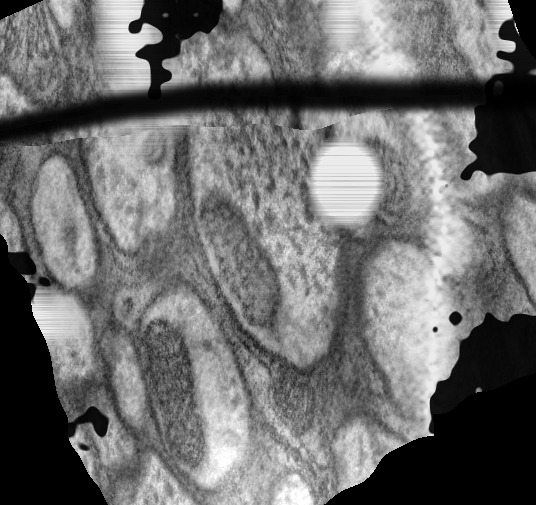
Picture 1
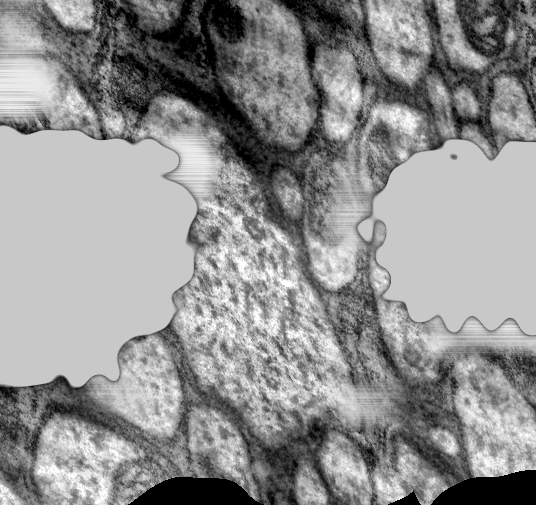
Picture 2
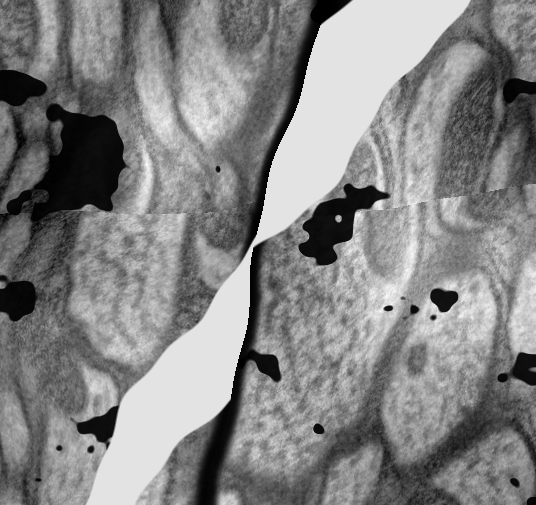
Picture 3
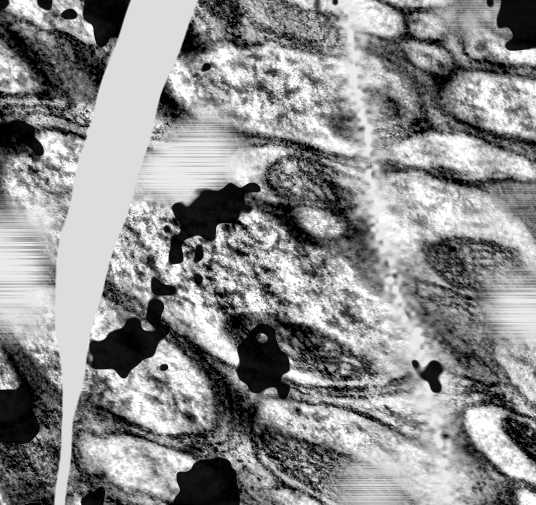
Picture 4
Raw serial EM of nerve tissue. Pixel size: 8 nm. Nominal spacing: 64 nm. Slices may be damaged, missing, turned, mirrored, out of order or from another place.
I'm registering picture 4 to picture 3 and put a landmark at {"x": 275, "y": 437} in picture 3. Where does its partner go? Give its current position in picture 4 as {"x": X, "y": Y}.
{"x": 37, "y": 182}

